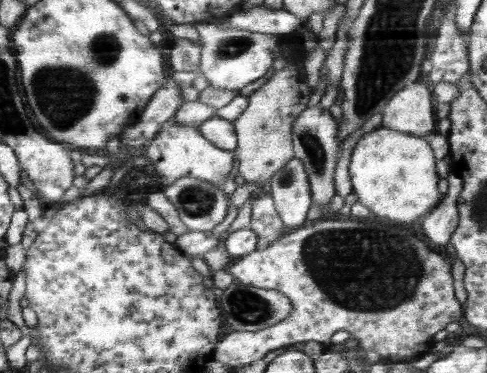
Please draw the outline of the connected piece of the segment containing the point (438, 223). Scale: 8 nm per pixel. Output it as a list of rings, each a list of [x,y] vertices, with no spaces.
[[[449,173],[447,176],[448,191],[442,201],[436,205],[436,210],[424,218],[424,234],[432,240],[432,244],[445,249],[451,242],[454,228],[458,227],[457,198],[463,187],[463,180],[459,176]]]

